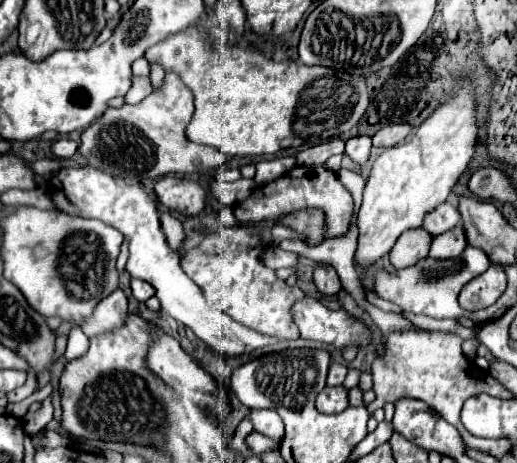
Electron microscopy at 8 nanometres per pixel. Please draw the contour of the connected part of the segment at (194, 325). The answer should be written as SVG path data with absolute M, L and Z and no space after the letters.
M79 167L79 169L63 169L59 175L63 183L63 191L67 201L73 207L73 213L87 219L101 219L103 223L115 227L129 239L129 261L127 271L131 277L143 279L153 285L155 297L163 305L161 309L171 315L175 321L189 327L201 341L205 341L213 351L221 357L239 357L251 353L251 349L265 347L271 343L279 343L277 337L261 335L237 321L233 321L225 311L215 309L205 303L199 287L185 275L179 265L179 257L173 249L169 249L165 235L159 223L159 211L155 201L139 185L125 185L115 177L95 169L95 167Z

